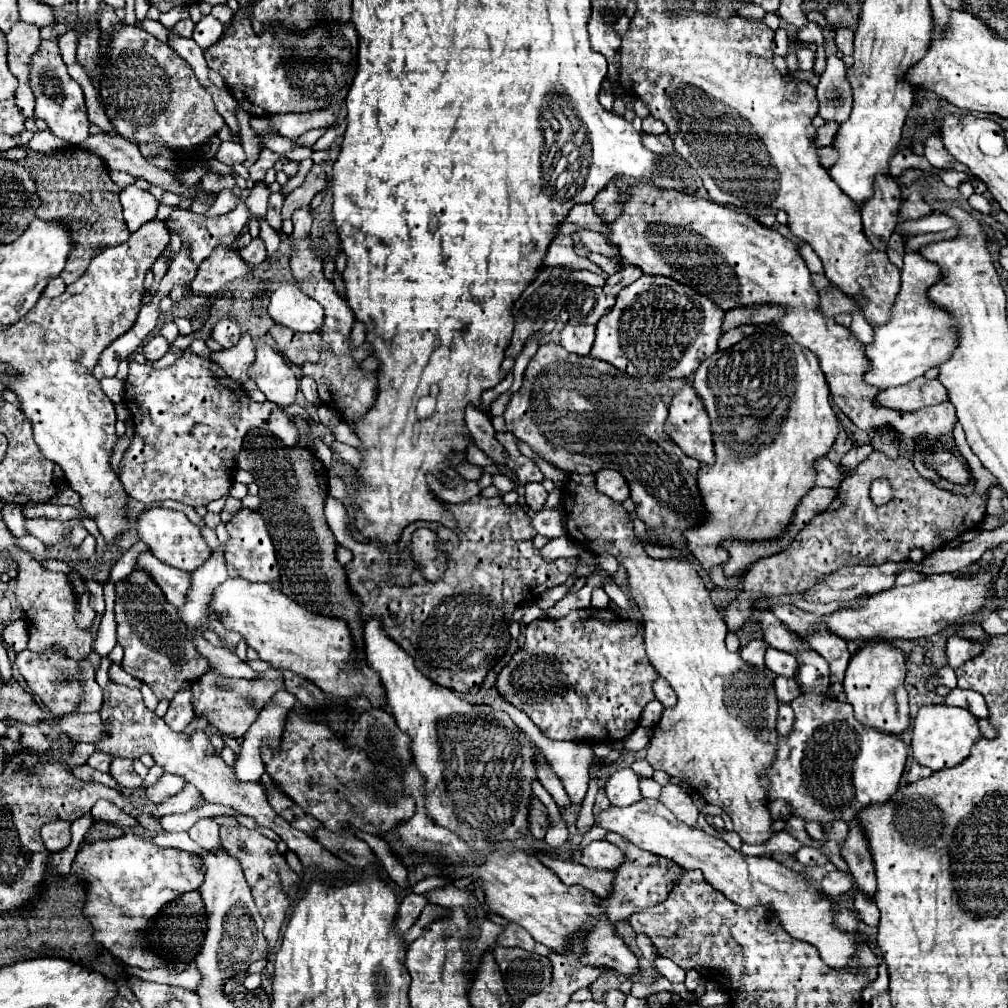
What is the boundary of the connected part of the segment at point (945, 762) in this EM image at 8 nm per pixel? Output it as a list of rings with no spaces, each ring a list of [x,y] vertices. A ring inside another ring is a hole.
[[[923,706],[913,722],[913,740],[911,740],[911,750],[915,760],[921,766],[927,766],[931,770],[945,770],[959,766],[969,754],[975,742],[979,742],[983,736],[979,732],[977,718],[961,708],[955,706]]]

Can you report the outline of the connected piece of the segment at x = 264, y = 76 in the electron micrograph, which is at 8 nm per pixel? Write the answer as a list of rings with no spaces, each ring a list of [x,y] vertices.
[[[239,10],[239,12],[237,12],[237,20],[233,22],[233,28],[231,28],[229,32],[225,32],[223,38],[221,38],[215,46],[211,46],[211,48],[205,50],[205,60],[207,60],[209,68],[217,70],[217,72],[223,76],[225,86],[227,86],[227,90],[231,92],[231,96],[237,100],[239,108],[245,110],[245,112],[251,114],[251,116],[271,116],[271,114],[279,114],[279,112],[321,110],[321,108],[339,106],[339,104],[345,102],[345,96],[347,96],[349,86],[351,86],[351,82],[353,82],[353,78],[355,78],[355,72],[357,72],[357,32],[355,32],[355,28],[353,28],[351,24],[345,26],[345,24],[337,24],[337,22],[319,22],[317,26],[313,26],[313,28],[311,28],[309,32],[305,32],[305,34],[293,34],[293,32],[289,32],[289,30],[285,30],[285,28],[273,28],[273,32],[267,32],[267,34],[263,34],[263,36],[255,36],[255,34],[253,34],[253,28],[251,28],[249,14],[243,16],[243,12]]]

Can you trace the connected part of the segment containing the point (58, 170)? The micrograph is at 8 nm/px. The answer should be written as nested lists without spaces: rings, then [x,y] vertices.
[[[67,146],[59,154],[39,154],[35,158],[27,158],[21,162],[21,166],[23,168],[33,166],[37,170],[35,182],[37,182],[37,194],[41,198],[37,218],[59,220],[71,230],[73,250],[61,272],[65,284],[73,284],[77,278],[81,278],[91,260],[101,250],[127,242],[131,232],[127,230],[121,214],[121,204],[119,204],[121,188],[109,178],[109,170],[99,156],[79,146]]]

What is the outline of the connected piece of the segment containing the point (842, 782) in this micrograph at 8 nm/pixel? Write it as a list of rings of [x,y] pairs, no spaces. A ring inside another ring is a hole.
[[[801,694],[791,702],[791,708],[795,710],[795,728],[787,738],[779,738],[775,762],[767,770],[771,782],[769,800],[781,798],[789,802],[795,816],[801,816],[805,822],[817,820],[825,826],[833,820],[853,822],[859,810],[869,804],[887,802],[895,794],[907,760],[907,746],[901,736],[883,734],[881,730],[863,726],[853,716],[853,708],[849,704],[823,694]]]

